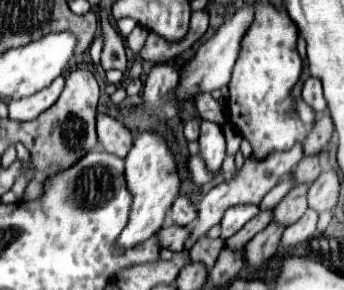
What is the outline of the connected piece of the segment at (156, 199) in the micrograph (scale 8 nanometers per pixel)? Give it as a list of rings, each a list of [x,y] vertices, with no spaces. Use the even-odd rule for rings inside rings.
[[[143,132],[135,138],[133,148],[125,158],[125,182],[133,198],[133,204],[129,210],[129,222],[119,234],[119,240],[115,240],[115,246],[119,250],[129,250],[141,244],[143,240],[151,238],[163,226],[167,212],[179,192],[179,176],[175,170],[175,158],[171,150],[167,148],[167,144],[157,134]]]

